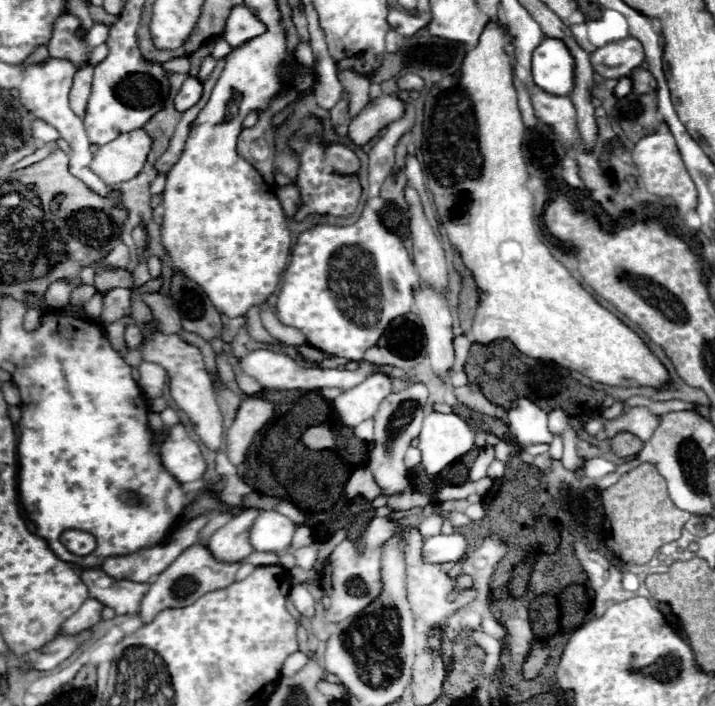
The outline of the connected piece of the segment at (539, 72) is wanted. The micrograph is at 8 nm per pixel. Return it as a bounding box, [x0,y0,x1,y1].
[532,38,574,96]

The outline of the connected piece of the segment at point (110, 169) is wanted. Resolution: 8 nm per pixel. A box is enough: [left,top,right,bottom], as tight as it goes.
[90,130,152,184]

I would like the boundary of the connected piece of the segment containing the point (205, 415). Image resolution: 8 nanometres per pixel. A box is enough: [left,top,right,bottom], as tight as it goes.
[140,332,222,450]

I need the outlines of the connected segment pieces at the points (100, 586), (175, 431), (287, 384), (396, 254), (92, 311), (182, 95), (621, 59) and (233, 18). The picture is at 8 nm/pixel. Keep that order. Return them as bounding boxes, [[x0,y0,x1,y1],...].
[[82,568,150,616],[160,424,206,482],[238,348,378,390],[278,208,422,362],[84,290,108,320],[176,76,202,112],[590,36,644,80],[220,6,266,48]]

